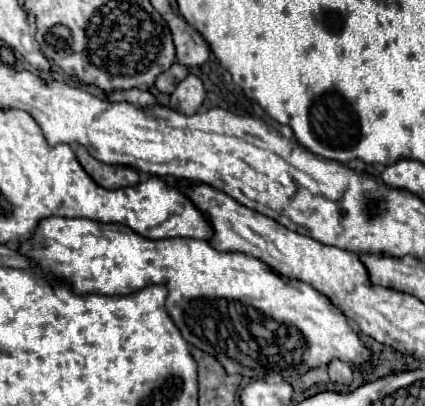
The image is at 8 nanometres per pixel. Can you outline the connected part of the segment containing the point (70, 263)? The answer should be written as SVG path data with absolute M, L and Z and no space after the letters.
M46 218L40 222L36 234L32 240L24 242L22 248L20 248L22 254L34 258L38 264L40 264L40 270L42 272L50 272L52 276L56 276L58 280L64 280L66 284L72 286L72 290L76 294L88 294L88 292L94 292L94 294L132 294L140 288L146 288L148 284L164 284L168 288L168 302L174 300L174 324L178 326L180 334L184 336L184 340L190 344L190 346L196 346L200 348L202 352L210 354L210 356L216 356L216 360L220 360L222 368L228 372L228 374L242 374L250 380L262 380L266 378L266 374L270 372L276 372L280 374L282 378L298 378L302 374L306 374L308 370L312 368L318 368L318 366L326 366L330 364L332 360L342 360L350 366L364 366L364 364L372 364L372 350L362 344L358 332L354 330L354 326L350 324L350 320L324 296L320 294L318 290L314 290L310 284L306 282L300 282L300 280L292 280L292 278L284 278L280 276L278 272L274 272L272 268L268 268L268 264L256 260L254 256L248 256L248 254L242 254L242 252L218 252L216 248L212 248L206 240L196 240L196 238L166 238L166 240L150 240L150 238L144 238L136 232L132 232L128 226L124 224L100 224L100 222L94 222L94 220L88 220L88 218Z

